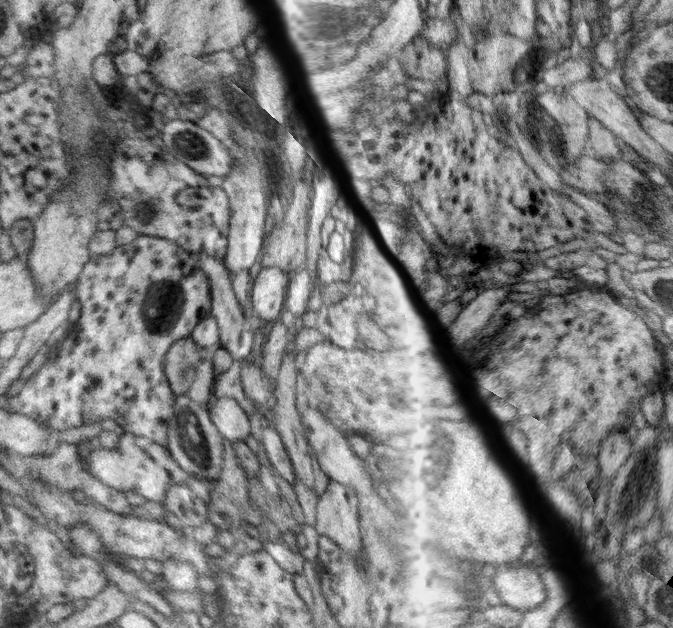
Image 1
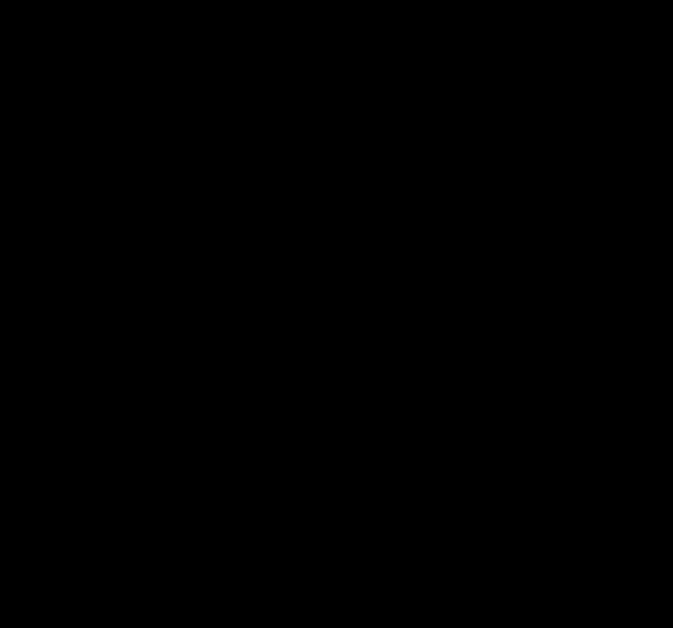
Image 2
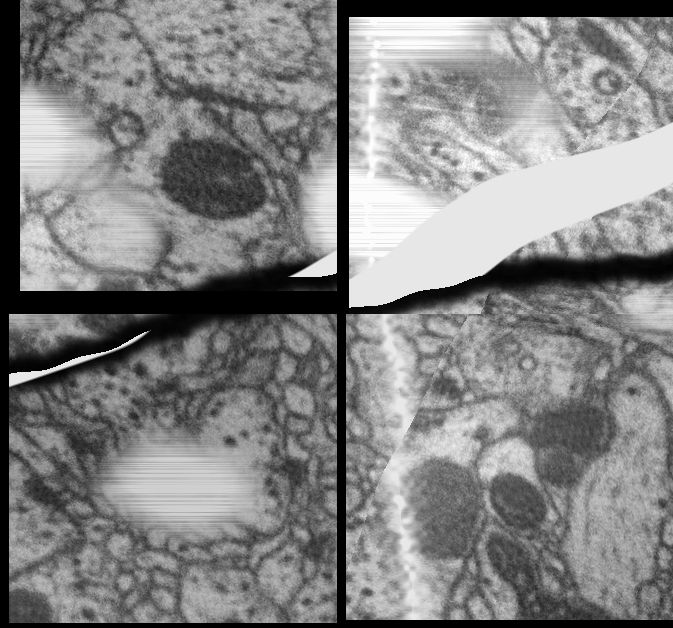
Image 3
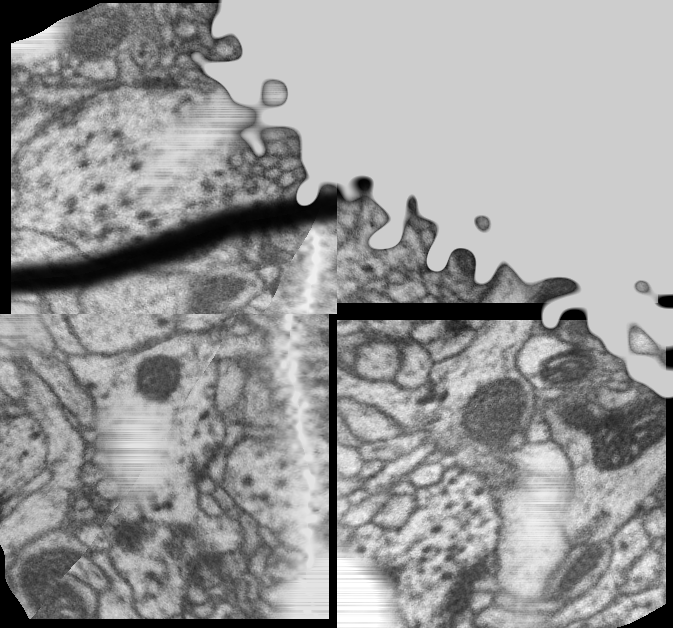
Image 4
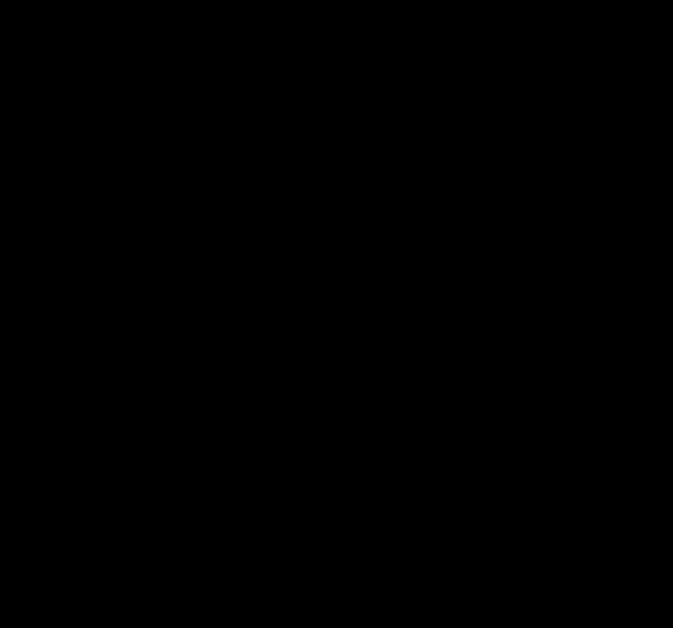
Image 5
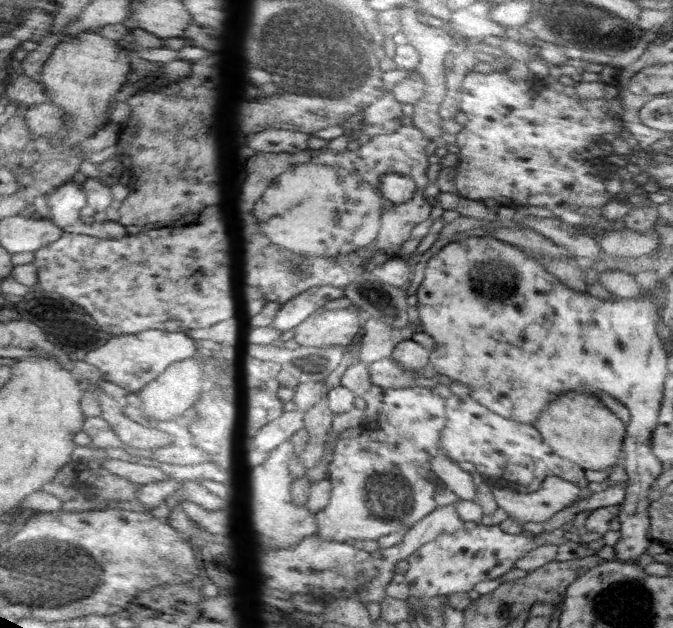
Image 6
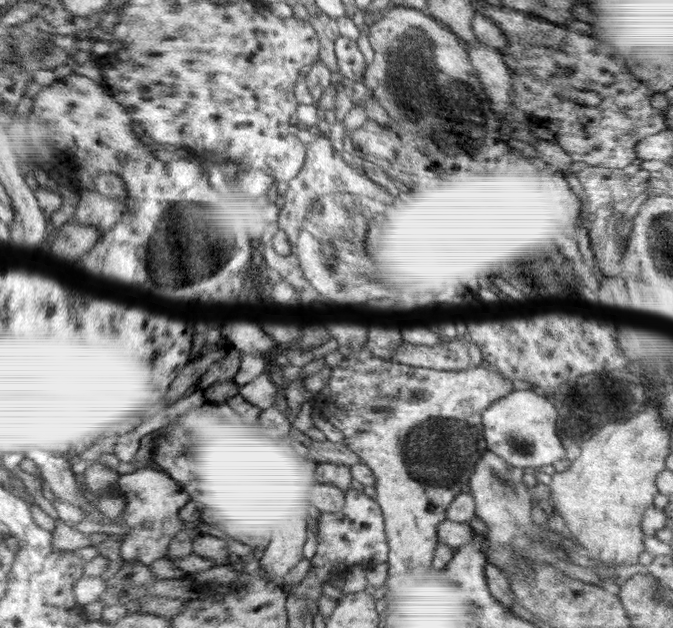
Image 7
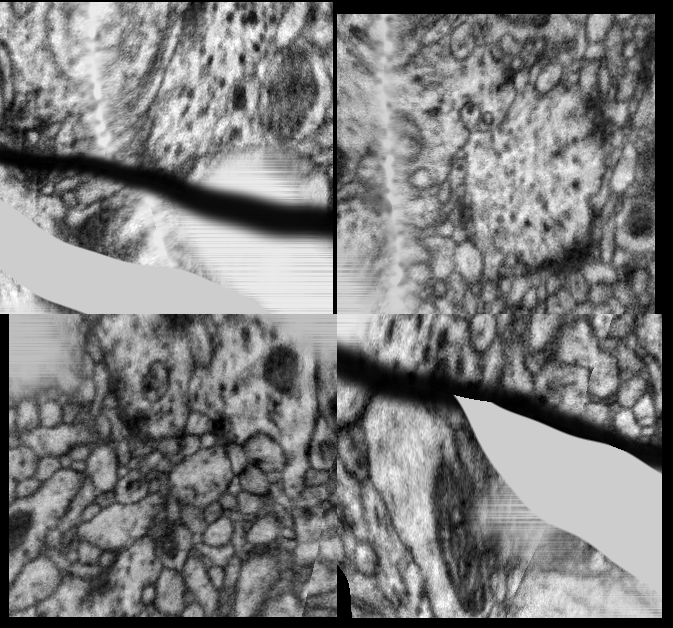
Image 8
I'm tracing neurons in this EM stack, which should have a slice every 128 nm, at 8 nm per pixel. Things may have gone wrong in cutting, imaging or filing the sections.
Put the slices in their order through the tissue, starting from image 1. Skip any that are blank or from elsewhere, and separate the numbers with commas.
1, 8, 4, 3, 7, 6

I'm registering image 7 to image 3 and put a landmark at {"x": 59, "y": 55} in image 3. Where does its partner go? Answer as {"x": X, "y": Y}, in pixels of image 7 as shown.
{"x": 38, "y": 123}

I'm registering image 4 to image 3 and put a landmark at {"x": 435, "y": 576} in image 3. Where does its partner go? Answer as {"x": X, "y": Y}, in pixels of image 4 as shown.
{"x": 513, "y": 468}

